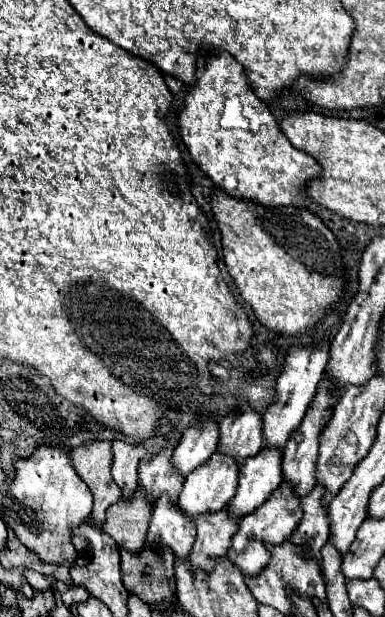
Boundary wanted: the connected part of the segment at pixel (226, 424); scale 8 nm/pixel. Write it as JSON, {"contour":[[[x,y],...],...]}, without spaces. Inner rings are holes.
{"contour":[[[251,408],[243,412],[229,412],[227,416],[223,416],[219,422],[219,430],[219,450],[223,454],[239,458],[239,462],[257,454],[265,444],[263,416]]]}

